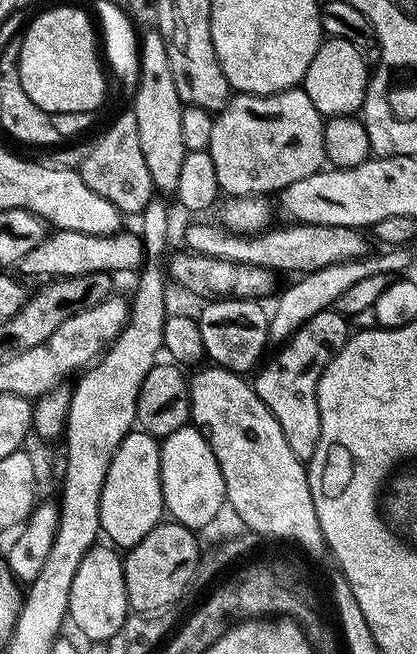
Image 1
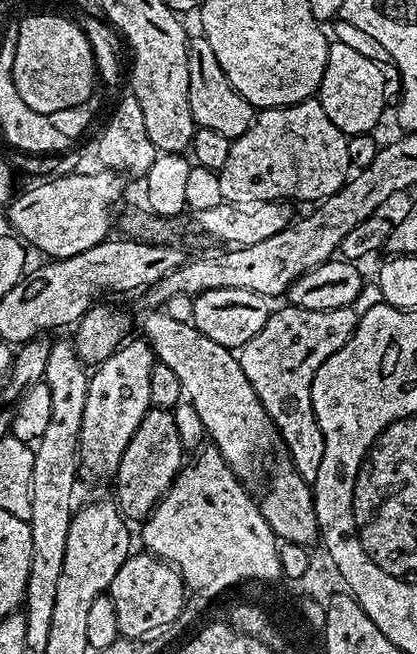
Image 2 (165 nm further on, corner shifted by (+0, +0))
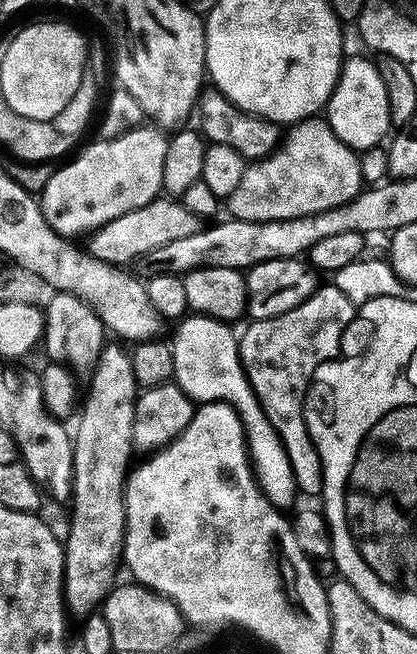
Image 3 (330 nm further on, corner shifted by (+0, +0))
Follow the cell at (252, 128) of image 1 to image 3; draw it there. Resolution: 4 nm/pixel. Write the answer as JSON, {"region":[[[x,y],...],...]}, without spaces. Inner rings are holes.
{"region":[[[309,118],[287,129],[279,150],[245,167],[242,182],[238,182],[238,190],[234,190],[234,194],[228,196],[226,207],[232,211],[229,213],[237,220],[250,222],[290,220],[349,204],[361,190],[359,155],[336,137],[327,119]]]}

